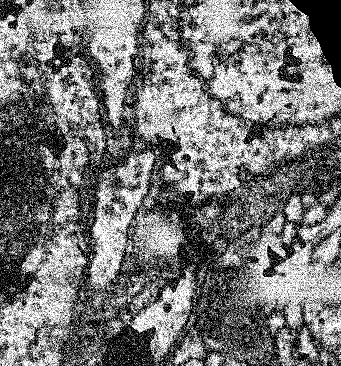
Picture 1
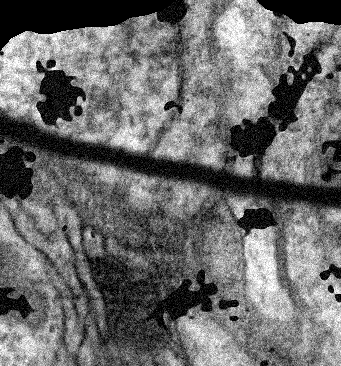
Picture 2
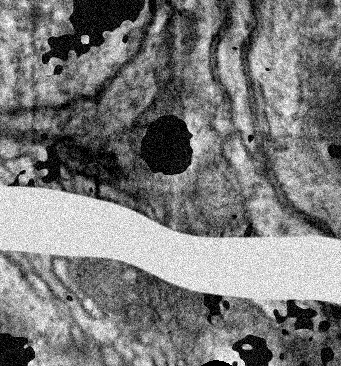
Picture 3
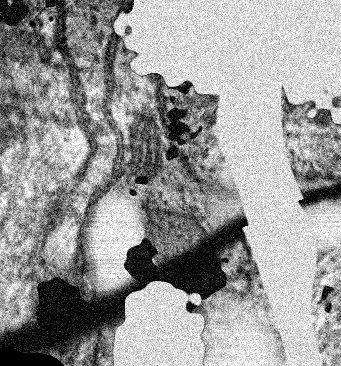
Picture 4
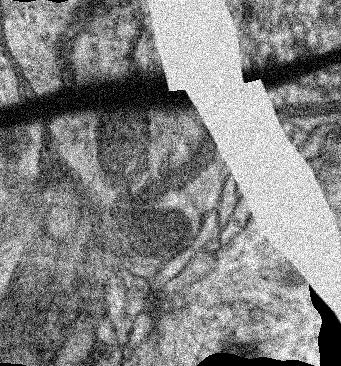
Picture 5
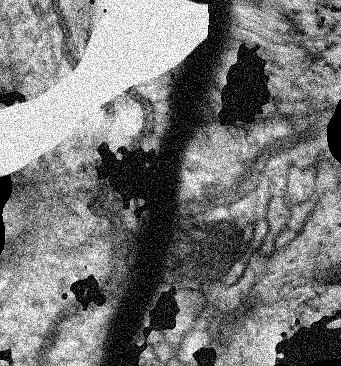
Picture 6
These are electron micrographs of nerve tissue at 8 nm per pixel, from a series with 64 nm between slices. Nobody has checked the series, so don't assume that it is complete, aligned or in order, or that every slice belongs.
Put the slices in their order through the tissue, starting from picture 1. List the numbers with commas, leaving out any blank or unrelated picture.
1, 2, 3, 6, 5, 4

